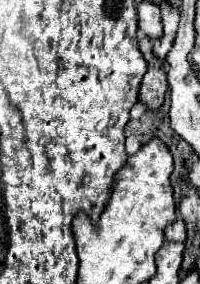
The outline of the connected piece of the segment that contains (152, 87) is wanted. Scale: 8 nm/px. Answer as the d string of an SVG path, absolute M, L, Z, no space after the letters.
M140 38L140 52L142 52L142 56L148 62L148 72L142 78L138 100L148 110L158 110L164 104L164 94L168 90L164 62L158 60L158 58L154 58L154 54L152 54L152 42L148 38Z

